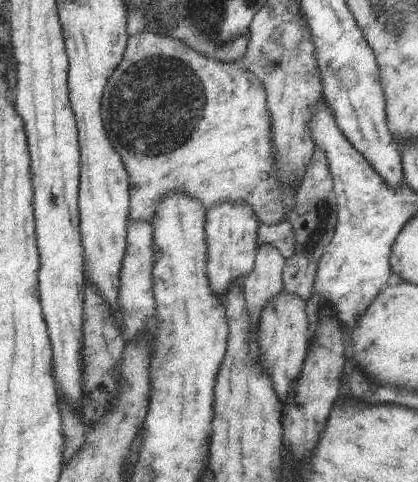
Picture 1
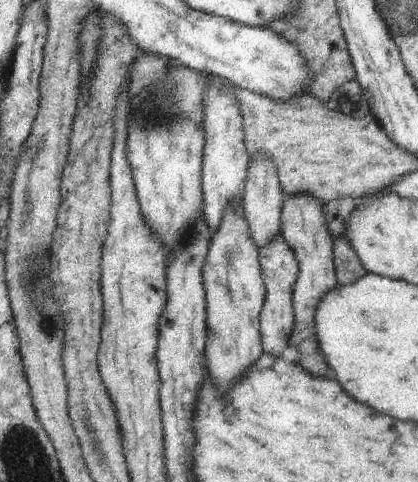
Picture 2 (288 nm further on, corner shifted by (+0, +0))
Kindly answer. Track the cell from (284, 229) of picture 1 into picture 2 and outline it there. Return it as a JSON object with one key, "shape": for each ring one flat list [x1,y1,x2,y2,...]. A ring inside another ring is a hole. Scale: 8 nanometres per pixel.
{"shape":[[345,236,331,238,331,260,333,260,333,270,335,278,339,284,353,284,359,278,367,276,367,270,361,266,355,250,347,242]]}

